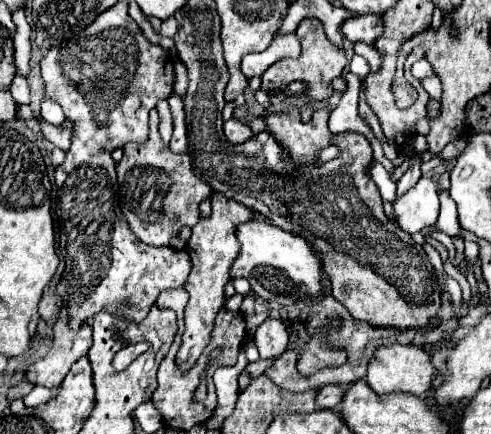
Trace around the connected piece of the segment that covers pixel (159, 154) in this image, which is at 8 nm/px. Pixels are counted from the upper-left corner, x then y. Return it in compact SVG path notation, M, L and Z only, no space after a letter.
M150 112L150 138L144 144L126 144L122 160L116 164L116 174L118 174L118 200L122 206L122 212L128 220L130 230L146 244L152 246L170 246L170 238L178 234L184 226L194 226L198 222L198 204L206 198L212 196L212 188L208 188L206 182L198 180L194 176L192 166L190 166L190 156L188 154L174 154L170 146L166 146L158 134L158 112Z

